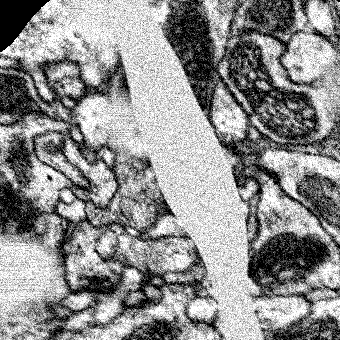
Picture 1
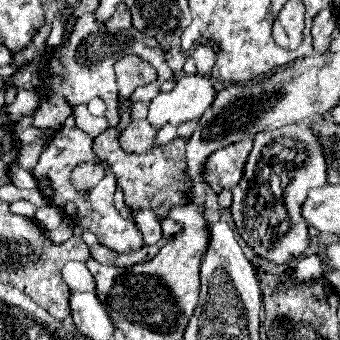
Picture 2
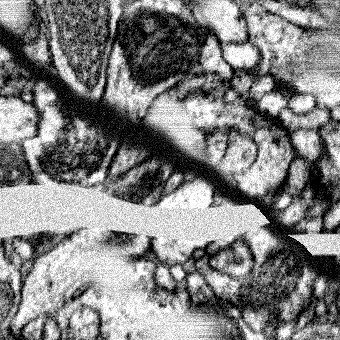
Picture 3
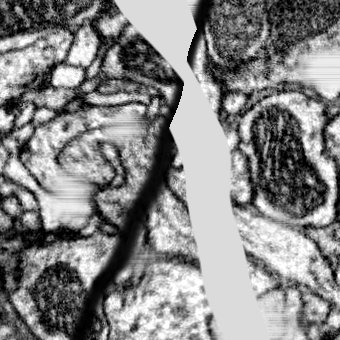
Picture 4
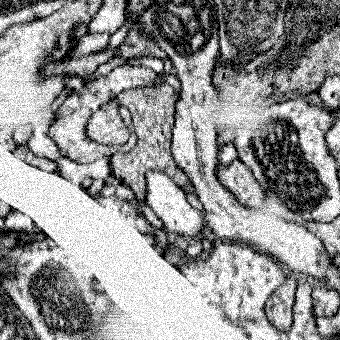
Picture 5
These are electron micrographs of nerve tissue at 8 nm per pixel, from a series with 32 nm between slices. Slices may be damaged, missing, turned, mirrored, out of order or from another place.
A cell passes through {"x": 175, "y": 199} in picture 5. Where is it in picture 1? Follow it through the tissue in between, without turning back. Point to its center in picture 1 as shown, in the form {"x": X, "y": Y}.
{"x": 92, "y": 114}

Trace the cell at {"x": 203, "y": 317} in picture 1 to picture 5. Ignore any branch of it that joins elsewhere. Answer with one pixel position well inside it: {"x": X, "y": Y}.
{"x": 83, "y": 47}

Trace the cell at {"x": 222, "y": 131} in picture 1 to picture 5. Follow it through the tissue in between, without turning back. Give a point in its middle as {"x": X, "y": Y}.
{"x": 237, "y": 179}

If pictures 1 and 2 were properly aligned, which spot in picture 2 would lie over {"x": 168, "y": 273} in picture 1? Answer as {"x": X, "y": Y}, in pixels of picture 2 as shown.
{"x": 94, "y": 235}

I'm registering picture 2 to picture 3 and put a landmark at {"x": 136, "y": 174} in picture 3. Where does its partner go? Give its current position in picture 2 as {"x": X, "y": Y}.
{"x": 226, "y": 139}

